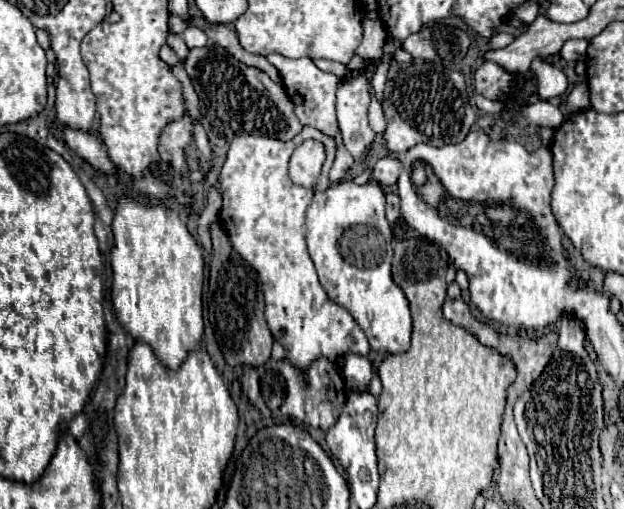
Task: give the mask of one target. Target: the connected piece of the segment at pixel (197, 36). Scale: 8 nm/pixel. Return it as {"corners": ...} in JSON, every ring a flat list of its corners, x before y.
{"corners":[[188,26,182,36,184,36,188,48,196,48,196,46,206,46,208,44,206,34,200,28,194,28,194,26]]}

